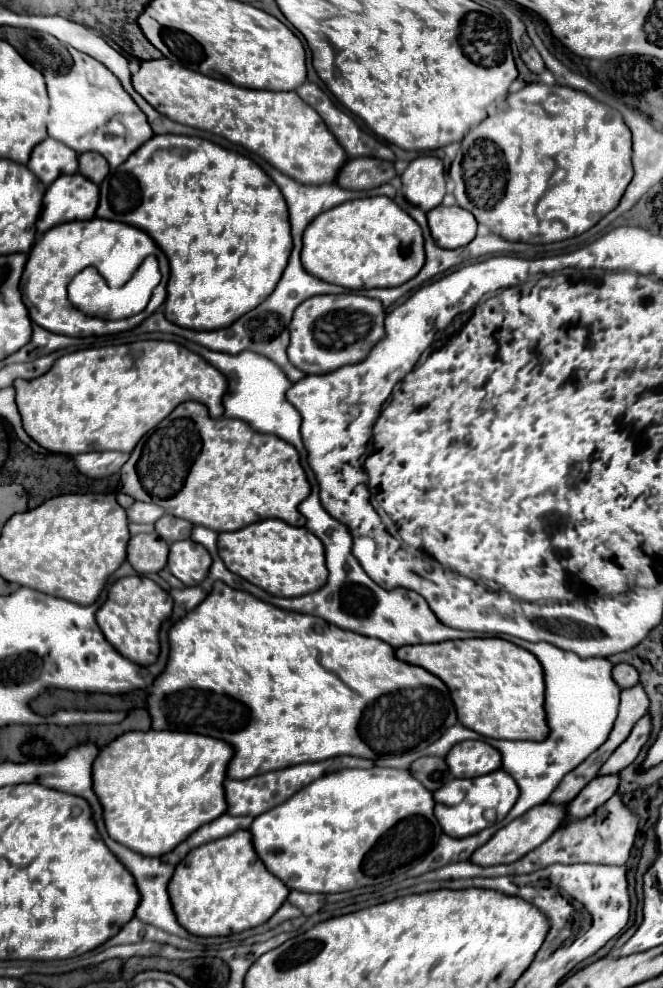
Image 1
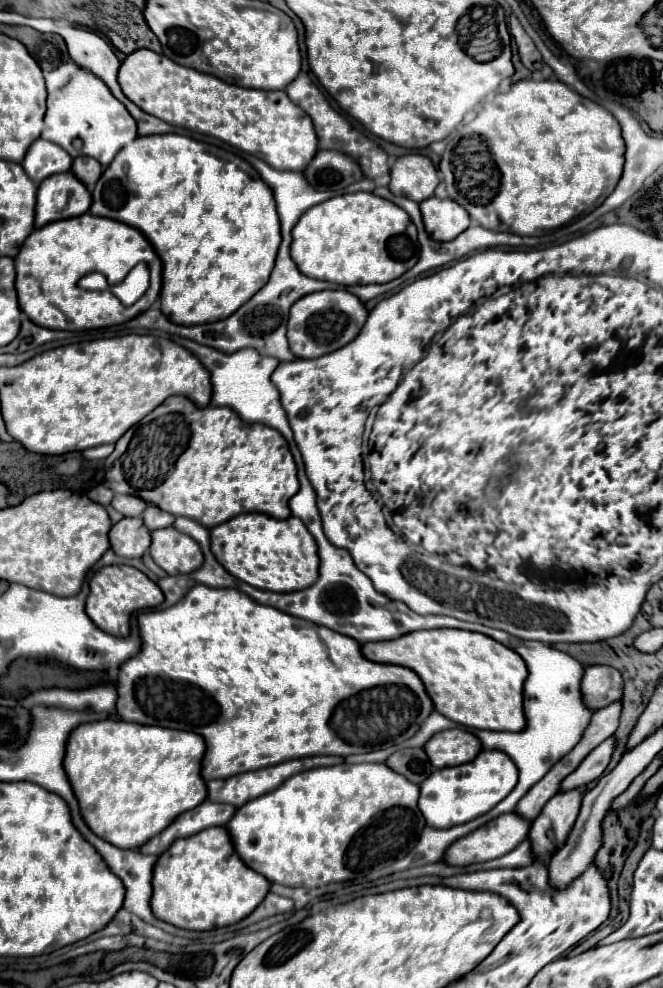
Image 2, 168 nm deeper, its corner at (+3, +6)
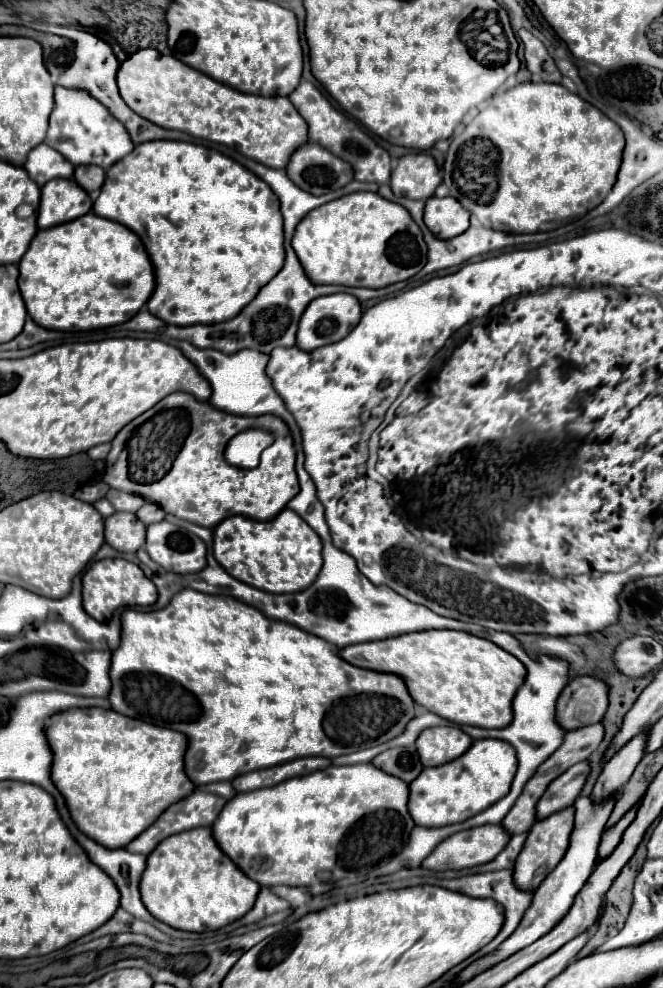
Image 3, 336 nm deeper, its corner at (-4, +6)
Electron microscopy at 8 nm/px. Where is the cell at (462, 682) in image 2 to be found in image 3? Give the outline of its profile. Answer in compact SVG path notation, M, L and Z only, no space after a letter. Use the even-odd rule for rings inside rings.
M417 631L339 651L351 665L403 677L415 703L457 725L503 729L513 719L513 697L525 681L525 665L489 639L465 631Z

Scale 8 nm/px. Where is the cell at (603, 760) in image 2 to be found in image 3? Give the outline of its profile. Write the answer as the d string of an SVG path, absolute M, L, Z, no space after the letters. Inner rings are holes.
M583 761L583 763L577 763L571 769L567 769L563 775L559 775L547 787L547 793L539 799L539 805L537 805L539 819L549 817L551 813L573 805L583 789L583 785L585 785L589 771L591 771L589 761Z

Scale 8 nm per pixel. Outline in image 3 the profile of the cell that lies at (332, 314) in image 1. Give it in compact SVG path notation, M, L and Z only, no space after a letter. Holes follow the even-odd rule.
M333 293L333 295L317 297L307 305L307 309L299 321L297 347L303 351L313 351L313 349L337 343L343 337L347 337L359 325L361 315L363 315L363 311L361 311L357 297L353 297L349 293Z

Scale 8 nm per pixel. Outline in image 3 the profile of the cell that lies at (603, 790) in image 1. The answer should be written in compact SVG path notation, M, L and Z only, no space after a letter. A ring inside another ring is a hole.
M567 807L563 811L557 811L545 819L539 819L531 831L529 831L529 837L525 841L525 847L523 851L519 853L517 857L517 863L515 863L515 883L521 887L521 889L537 889L539 883L553 871L553 867L563 859L567 847L569 847L569 837L573 833L573 819L575 817L575 807Z

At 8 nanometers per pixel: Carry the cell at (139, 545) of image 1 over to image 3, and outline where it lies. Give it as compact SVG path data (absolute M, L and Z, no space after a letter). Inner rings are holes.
M115 513L105 519L105 541L121 553L137 553L145 545L147 525L135 513Z

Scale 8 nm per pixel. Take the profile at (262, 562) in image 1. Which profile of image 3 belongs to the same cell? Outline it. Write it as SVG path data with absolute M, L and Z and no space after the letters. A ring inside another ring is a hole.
M283 509L271 521L257 521L243 515L227 517L215 527L213 551L229 575L269 593L297 593L307 589L323 565L319 535L291 509Z

